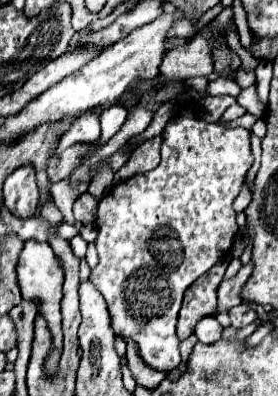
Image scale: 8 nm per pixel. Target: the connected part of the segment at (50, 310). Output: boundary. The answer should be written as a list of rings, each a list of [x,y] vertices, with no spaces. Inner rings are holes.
[[[28,240],[24,244],[24,250],[20,252],[18,258],[18,284],[22,290],[22,296],[26,300],[40,300],[40,308],[38,312],[46,318],[52,338],[54,338],[54,352],[48,356],[46,360],[46,372],[54,374],[56,366],[58,366],[58,358],[60,358],[60,348],[62,348],[62,330],[60,330],[60,298],[62,298],[62,282],[64,282],[64,272],[62,266],[56,258],[56,254],[50,250],[48,242],[36,242],[36,240]]]

